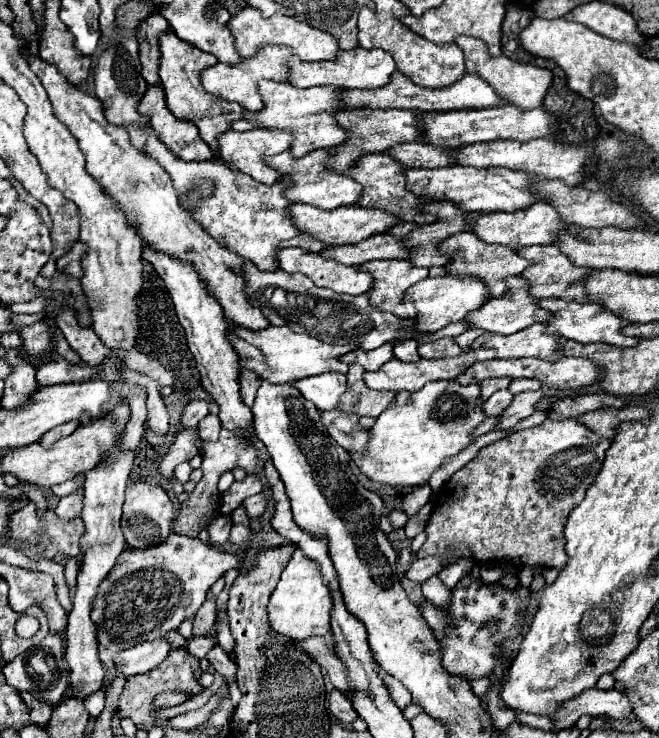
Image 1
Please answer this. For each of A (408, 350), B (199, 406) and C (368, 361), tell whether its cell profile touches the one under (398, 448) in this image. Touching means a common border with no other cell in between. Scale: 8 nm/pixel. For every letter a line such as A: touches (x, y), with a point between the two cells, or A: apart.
A: apart
B: apart
C: apart

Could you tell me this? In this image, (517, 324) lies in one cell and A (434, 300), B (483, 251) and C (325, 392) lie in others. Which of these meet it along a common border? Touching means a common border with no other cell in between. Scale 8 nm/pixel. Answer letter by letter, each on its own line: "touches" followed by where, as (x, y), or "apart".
A: touches (476, 309)
B: touches (506, 286)
C: apart

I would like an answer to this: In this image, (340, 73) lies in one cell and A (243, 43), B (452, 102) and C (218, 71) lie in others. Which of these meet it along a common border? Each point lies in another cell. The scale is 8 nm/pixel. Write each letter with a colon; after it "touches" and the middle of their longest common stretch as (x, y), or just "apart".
A: touches (317, 60)
B: touches (372, 87)
C: touches (287, 66)

